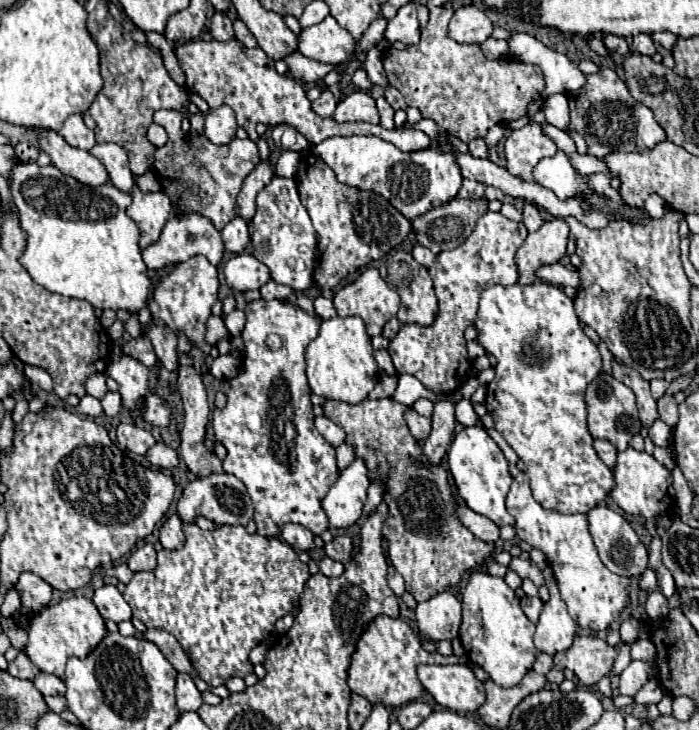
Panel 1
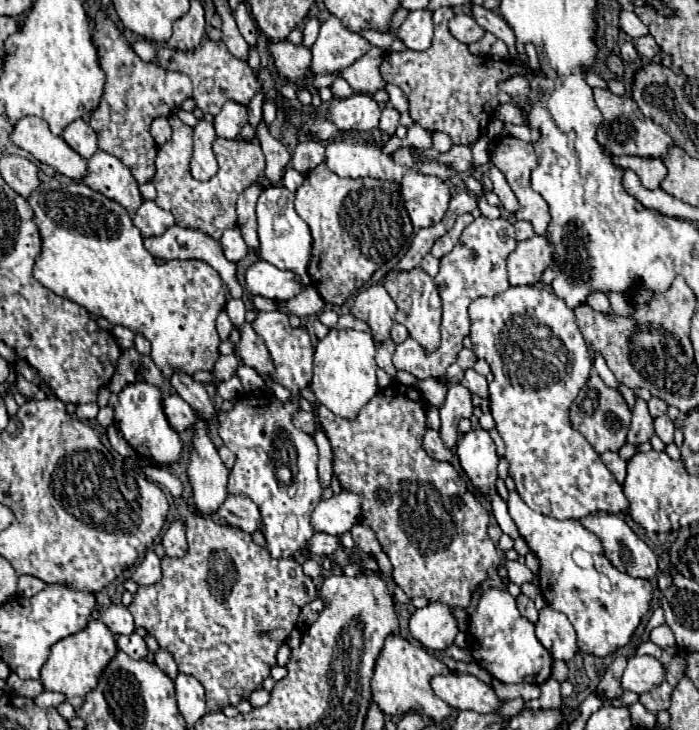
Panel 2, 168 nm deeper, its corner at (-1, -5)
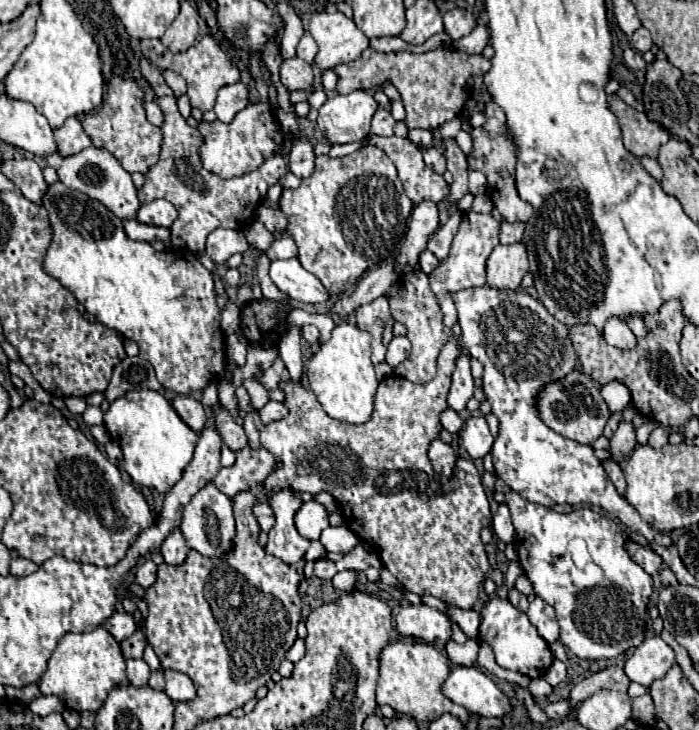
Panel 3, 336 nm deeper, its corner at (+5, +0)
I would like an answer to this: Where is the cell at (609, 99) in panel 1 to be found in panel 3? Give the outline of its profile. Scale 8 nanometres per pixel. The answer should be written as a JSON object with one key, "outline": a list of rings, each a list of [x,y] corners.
{"outline":[[[617,94],[609,96],[609,104],[619,120],[625,148],[633,152],[637,158],[657,158],[659,146],[665,144],[671,136],[657,122],[651,122],[645,114],[627,106]]]}

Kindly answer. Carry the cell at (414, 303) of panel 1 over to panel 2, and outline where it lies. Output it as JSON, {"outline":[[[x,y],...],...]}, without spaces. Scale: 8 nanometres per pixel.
{"outline":[[[415,267],[411,271],[401,273],[387,273],[383,277],[383,287],[397,303],[397,323],[405,325],[409,329],[409,335],[419,341],[425,351],[435,351],[439,345],[439,325],[441,325],[441,297],[437,293],[437,285],[433,277],[429,277],[423,269]]]}

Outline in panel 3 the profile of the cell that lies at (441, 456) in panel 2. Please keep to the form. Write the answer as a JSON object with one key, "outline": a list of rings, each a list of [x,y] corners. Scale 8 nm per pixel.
{"outline":[[[433,440],[433,444],[429,446],[429,458],[441,478],[453,478],[453,466],[455,466],[457,454],[449,444],[441,440]]]}

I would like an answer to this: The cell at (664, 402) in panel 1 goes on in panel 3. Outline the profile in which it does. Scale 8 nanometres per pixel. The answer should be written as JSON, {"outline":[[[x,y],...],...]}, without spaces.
{"outline":[[[657,426],[653,432],[651,432],[651,436],[649,436],[649,446],[651,448],[655,448],[655,450],[659,450],[659,448],[663,448],[665,444],[667,444],[667,436],[669,436],[669,432],[667,432],[667,428],[663,428],[663,426]]]}

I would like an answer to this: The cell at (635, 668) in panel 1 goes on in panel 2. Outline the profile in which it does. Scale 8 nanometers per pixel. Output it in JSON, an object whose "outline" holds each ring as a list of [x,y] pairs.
{"outline":[[[629,657],[627,669],[623,671],[621,677],[621,687],[623,691],[633,691],[637,695],[647,693],[655,687],[659,687],[665,679],[665,671],[661,667],[661,663],[653,657]]]}

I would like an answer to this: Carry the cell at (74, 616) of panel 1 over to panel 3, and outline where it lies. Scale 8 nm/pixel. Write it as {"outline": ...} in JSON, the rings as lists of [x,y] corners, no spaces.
{"outline":[[[99,626],[93,632],[71,632],[61,638],[49,660],[47,672],[39,682],[39,690],[45,696],[57,696],[67,708],[75,712],[97,712],[103,706],[107,694],[117,686],[125,686],[127,682],[125,658],[121,654],[119,642],[103,626]]]}

